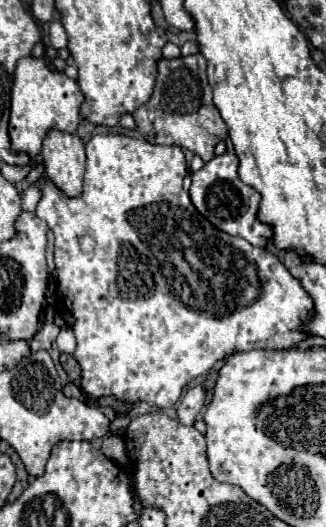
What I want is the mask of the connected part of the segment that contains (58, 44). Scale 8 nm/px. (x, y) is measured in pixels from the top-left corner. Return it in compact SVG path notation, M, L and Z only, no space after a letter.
M52 22L52 26L50 26L50 42L52 42L52 46L54 46L56 50L58 50L58 48L66 48L68 36L66 36L64 26L62 26L60 22Z

